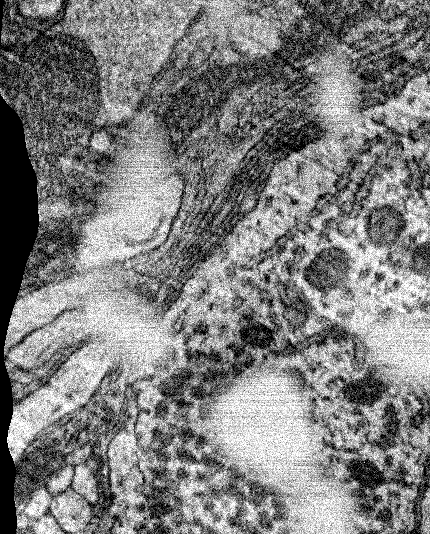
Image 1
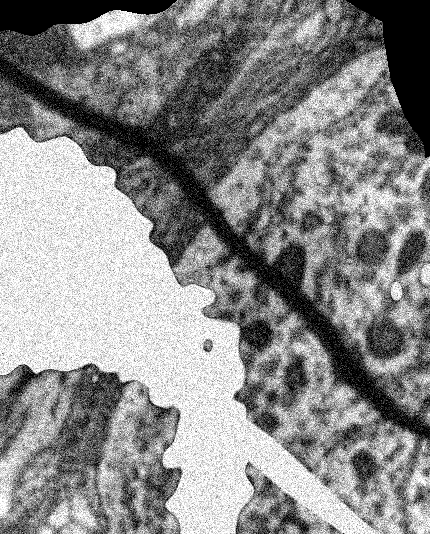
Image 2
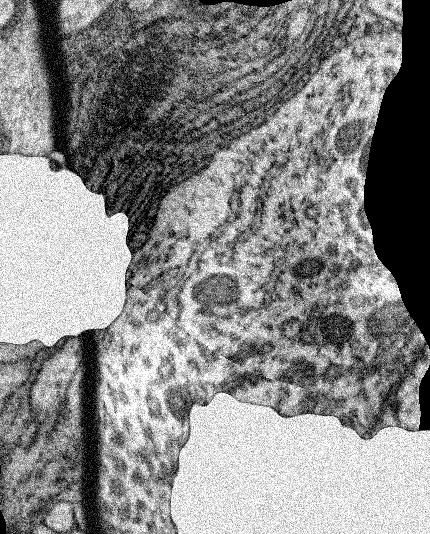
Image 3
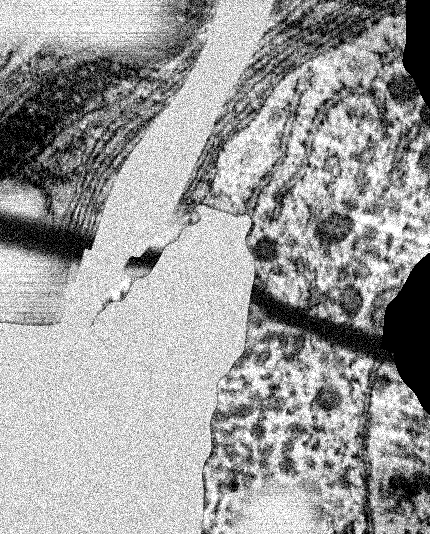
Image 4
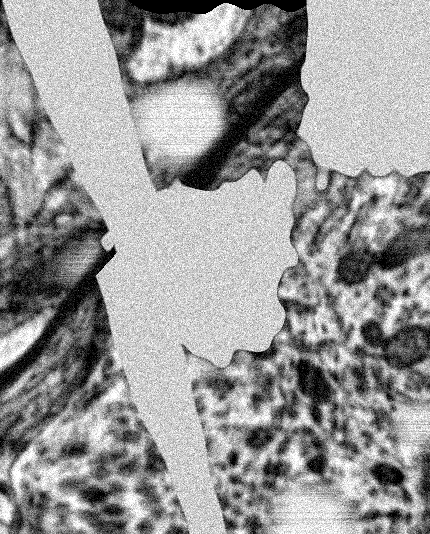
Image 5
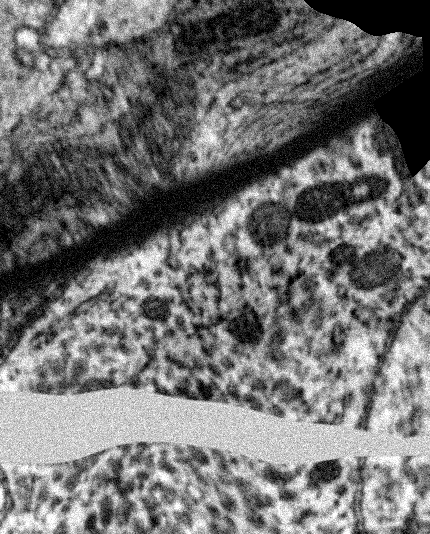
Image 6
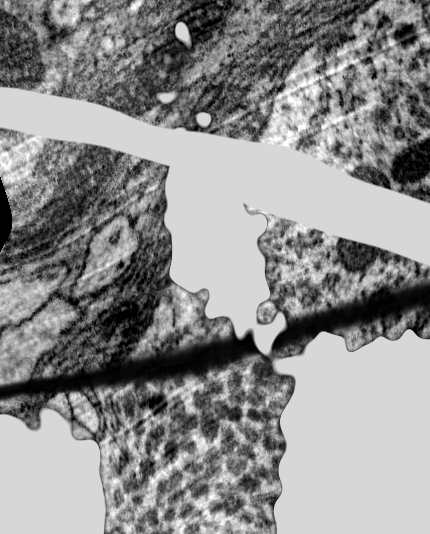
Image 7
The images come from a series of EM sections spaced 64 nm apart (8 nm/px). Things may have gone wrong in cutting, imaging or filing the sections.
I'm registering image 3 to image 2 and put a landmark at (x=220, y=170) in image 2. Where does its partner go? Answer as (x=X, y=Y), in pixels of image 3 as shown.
(x=187, y=167)

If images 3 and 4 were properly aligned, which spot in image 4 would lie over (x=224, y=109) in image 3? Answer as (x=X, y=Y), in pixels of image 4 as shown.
(x=289, y=39)

